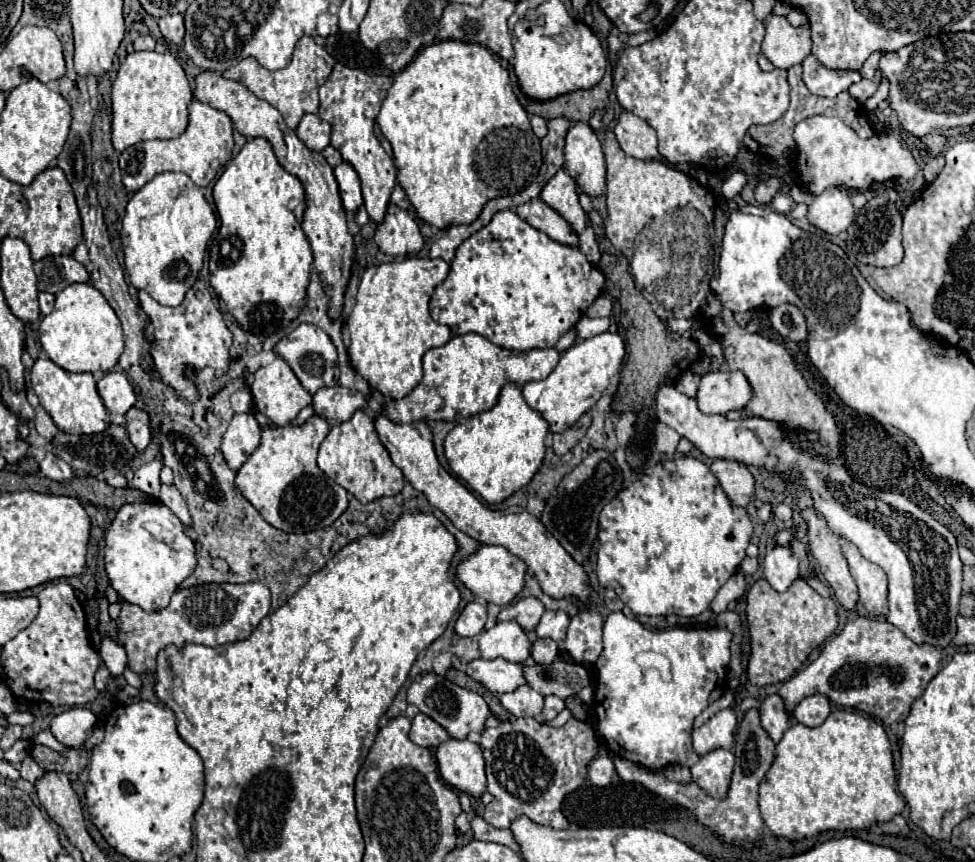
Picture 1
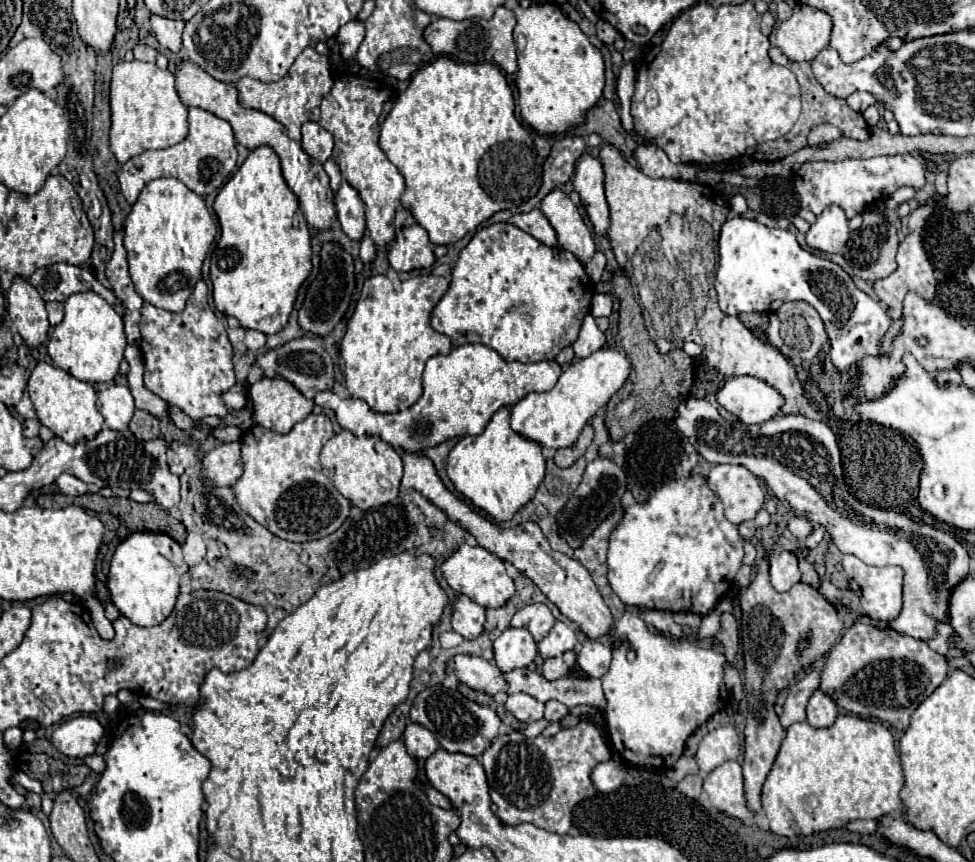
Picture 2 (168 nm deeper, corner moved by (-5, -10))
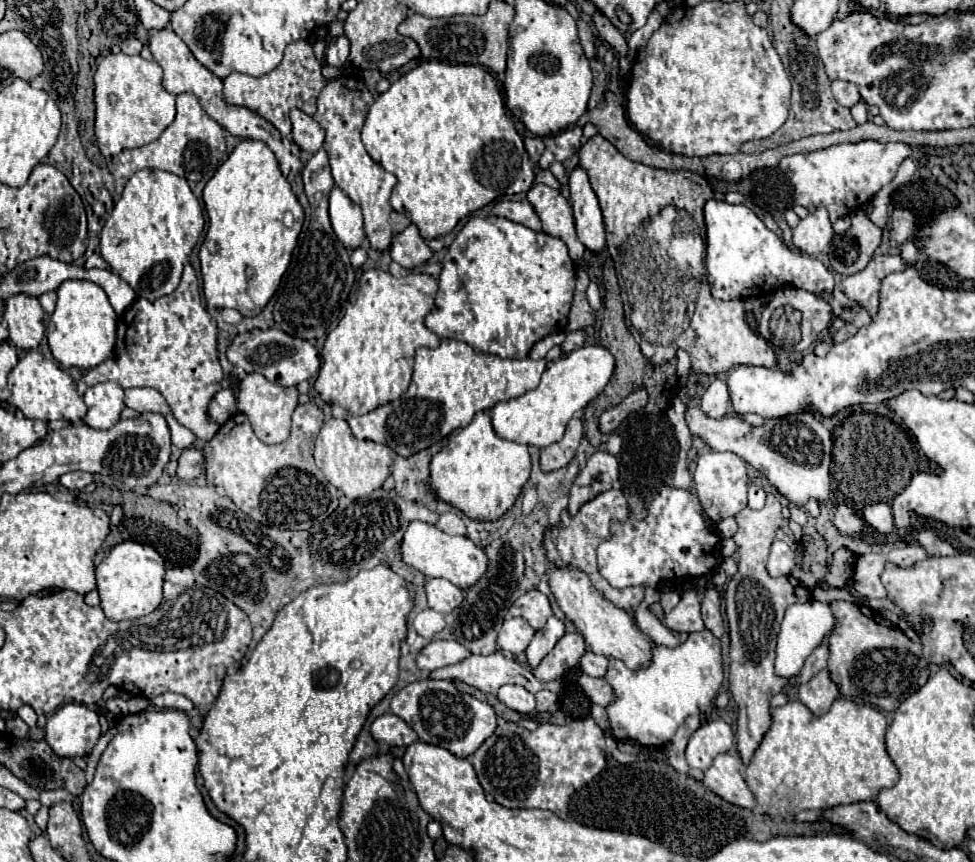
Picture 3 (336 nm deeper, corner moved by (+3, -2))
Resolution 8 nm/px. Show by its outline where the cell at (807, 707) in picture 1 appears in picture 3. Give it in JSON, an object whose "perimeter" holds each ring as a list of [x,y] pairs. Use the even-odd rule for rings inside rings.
{"perimeter":[[[823,669],[809,683],[799,687],[799,701],[813,715],[825,715],[837,697],[839,697],[839,689],[829,679],[829,671],[827,669]]]}

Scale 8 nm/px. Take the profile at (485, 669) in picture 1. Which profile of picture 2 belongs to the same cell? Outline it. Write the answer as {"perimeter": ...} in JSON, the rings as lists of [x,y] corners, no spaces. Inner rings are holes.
{"perimeter":[[[455,655],[447,661],[447,673],[453,673],[461,683],[471,689],[481,689],[489,695],[501,693],[507,689],[507,683],[501,677],[501,671],[489,661],[473,655]]]}

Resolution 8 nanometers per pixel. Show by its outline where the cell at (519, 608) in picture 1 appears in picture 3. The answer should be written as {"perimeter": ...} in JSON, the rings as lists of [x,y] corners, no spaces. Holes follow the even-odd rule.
{"perimeter":[[[537,589],[527,591],[525,595],[521,595],[511,607],[509,607],[509,615],[513,617],[523,617],[529,621],[529,625],[533,629],[543,629],[545,621],[553,615],[551,605],[547,595],[543,595]]]}

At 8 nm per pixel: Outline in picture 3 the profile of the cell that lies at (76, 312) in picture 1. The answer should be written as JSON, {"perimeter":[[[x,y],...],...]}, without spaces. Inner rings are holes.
{"perimeter":[[[63,281],[57,289],[57,295],[57,307],[47,323],[45,335],[61,369],[93,369],[107,361],[115,349],[117,315],[105,291],[91,281]]]}

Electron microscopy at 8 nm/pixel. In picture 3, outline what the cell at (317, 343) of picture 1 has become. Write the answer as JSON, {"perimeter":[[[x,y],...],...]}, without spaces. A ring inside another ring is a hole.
{"perimeter":[[[275,327],[267,329],[267,331],[253,329],[253,331],[237,335],[227,349],[227,359],[235,367],[245,369],[247,373],[257,371],[257,373],[265,375],[271,383],[285,385],[285,387],[299,385],[305,379],[309,379],[309,381],[315,379],[317,373],[319,373],[319,367],[321,367],[321,355],[319,355],[317,347],[313,347],[305,339],[291,337],[285,331],[275,329]]]}

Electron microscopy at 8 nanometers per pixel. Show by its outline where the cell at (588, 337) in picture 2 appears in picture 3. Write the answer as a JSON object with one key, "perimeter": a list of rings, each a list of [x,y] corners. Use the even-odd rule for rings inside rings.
{"perimeter":[[[583,329],[569,331],[569,333],[567,333],[567,337],[565,337],[565,341],[563,341],[563,345],[561,345],[563,353],[571,353],[573,349],[579,349],[579,347],[585,343],[585,339],[587,339],[587,335],[585,335],[585,331],[583,331]]]}

